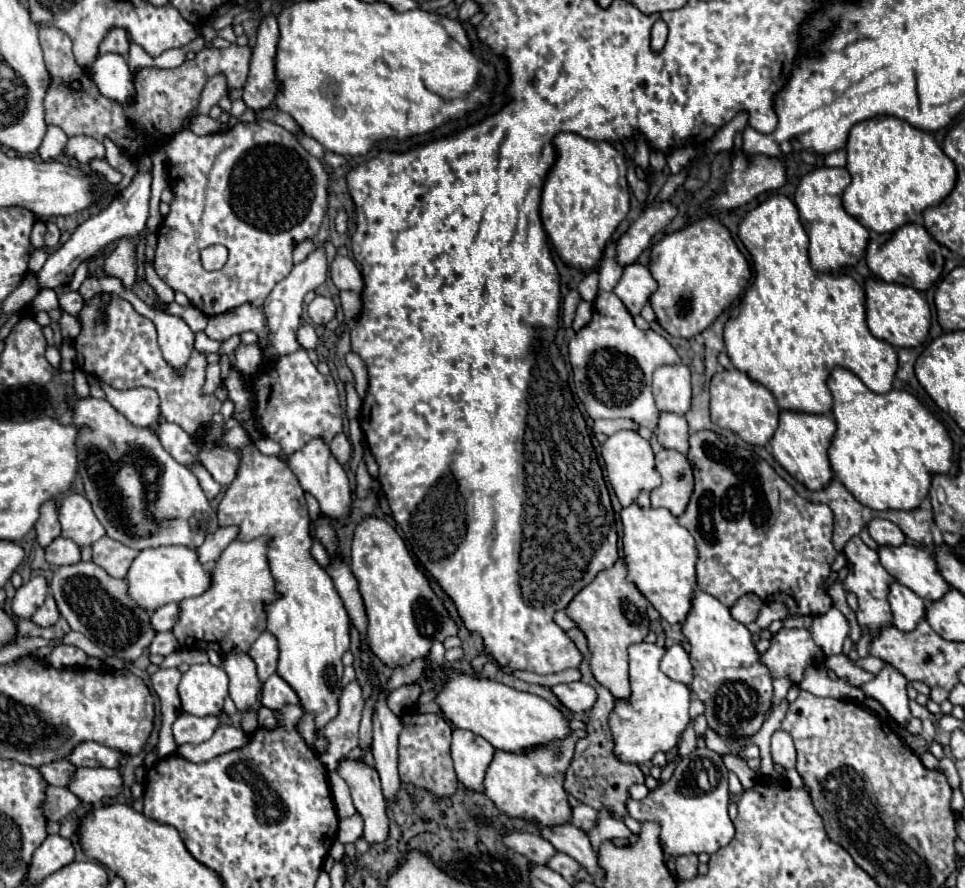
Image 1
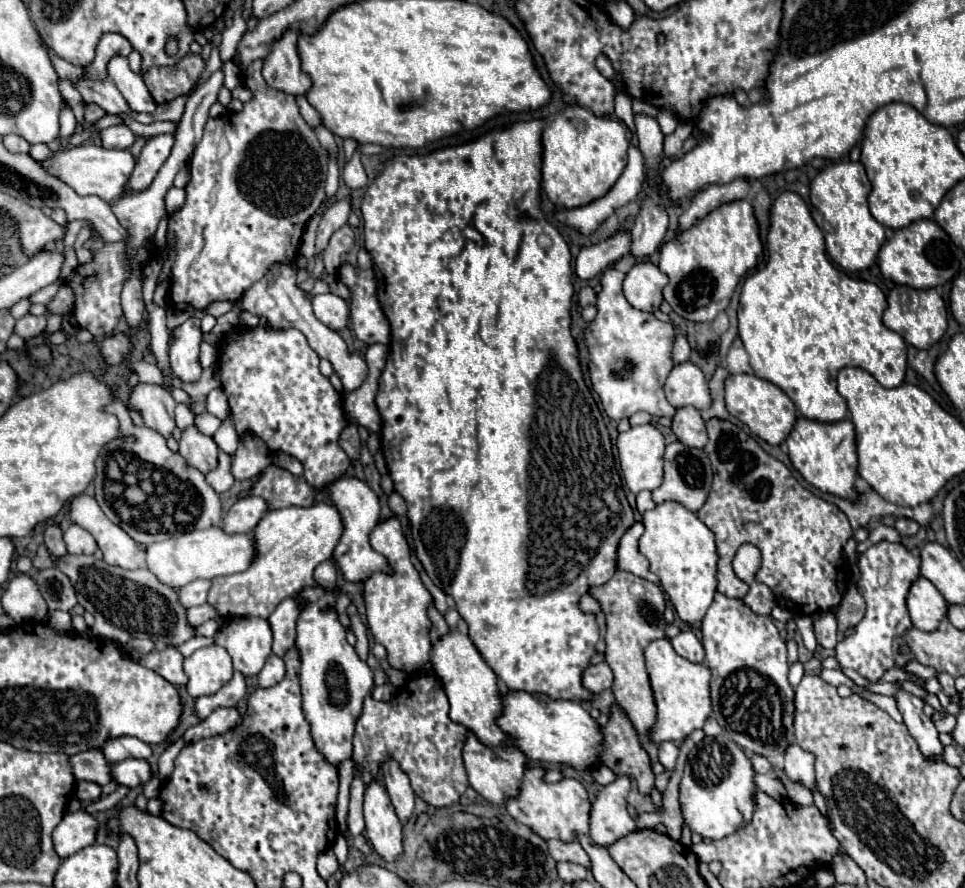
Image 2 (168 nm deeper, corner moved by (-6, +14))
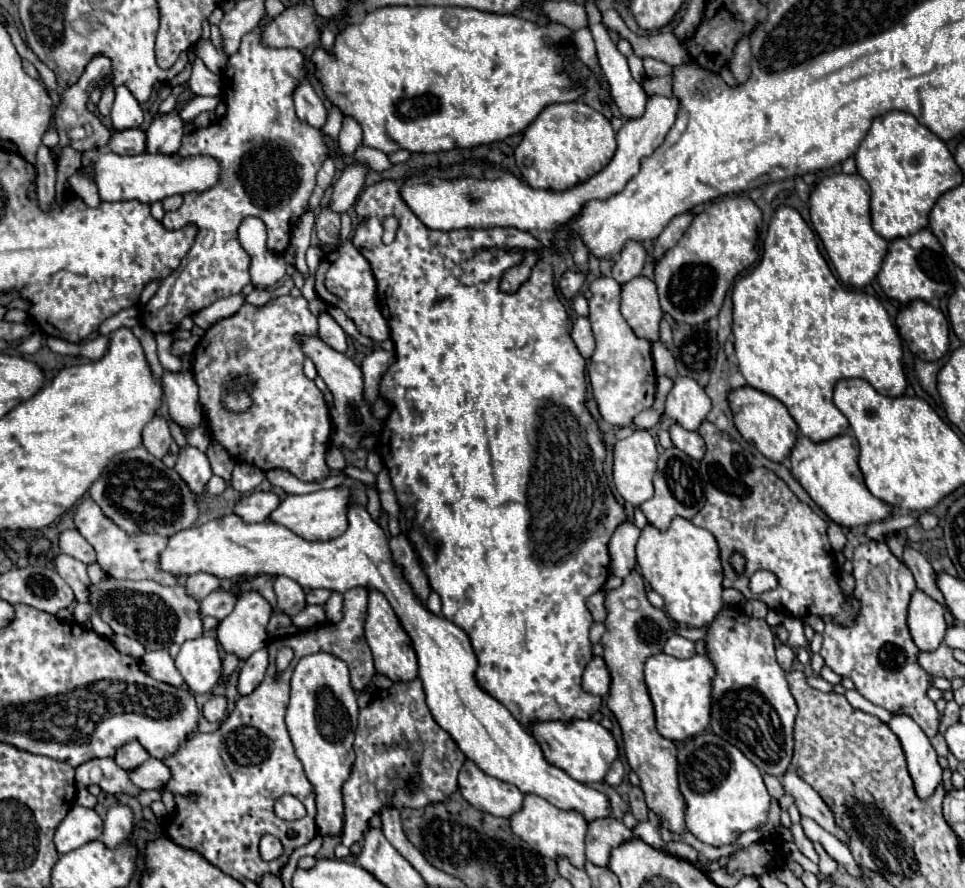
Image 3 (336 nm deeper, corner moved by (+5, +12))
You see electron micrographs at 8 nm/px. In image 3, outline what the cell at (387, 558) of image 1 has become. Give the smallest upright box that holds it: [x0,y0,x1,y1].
[366,589,418,683]

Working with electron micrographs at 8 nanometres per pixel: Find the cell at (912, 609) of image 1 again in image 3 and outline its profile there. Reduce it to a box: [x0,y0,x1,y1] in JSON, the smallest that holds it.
[908,591,946,651]

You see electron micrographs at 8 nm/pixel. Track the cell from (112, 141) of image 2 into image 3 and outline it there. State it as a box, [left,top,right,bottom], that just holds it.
[108,129,146,155]

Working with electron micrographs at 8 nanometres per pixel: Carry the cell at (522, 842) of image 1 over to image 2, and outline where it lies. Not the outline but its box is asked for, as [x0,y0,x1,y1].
[547,839,591,867]

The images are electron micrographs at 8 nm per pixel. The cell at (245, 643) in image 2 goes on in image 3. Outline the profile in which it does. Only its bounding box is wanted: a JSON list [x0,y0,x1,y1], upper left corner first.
[218,591,272,659]

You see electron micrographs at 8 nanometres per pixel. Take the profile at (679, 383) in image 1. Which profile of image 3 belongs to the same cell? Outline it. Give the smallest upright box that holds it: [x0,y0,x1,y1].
[664,377,710,431]

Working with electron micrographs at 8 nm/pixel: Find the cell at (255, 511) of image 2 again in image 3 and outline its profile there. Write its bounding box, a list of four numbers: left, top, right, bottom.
[234,491,280,523]

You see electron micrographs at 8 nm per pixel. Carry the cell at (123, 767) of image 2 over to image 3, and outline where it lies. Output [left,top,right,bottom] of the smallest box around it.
[130,757,172,789]

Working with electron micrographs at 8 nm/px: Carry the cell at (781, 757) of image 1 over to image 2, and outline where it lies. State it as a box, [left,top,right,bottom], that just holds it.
[785,743,815,787]

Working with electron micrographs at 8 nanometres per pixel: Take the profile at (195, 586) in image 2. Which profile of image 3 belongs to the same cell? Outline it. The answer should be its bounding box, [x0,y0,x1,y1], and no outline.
[186,573,220,599]

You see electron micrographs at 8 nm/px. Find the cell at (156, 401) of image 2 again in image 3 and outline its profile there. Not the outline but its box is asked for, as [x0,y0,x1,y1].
[142,415,172,459]

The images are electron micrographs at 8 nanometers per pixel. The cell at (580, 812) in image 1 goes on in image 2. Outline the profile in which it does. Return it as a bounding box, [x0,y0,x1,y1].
[589,777,637,847]

